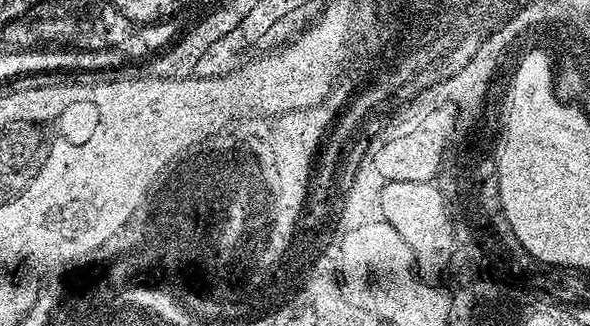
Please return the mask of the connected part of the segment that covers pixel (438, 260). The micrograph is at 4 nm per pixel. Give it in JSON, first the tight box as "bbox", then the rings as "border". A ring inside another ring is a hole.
{"bbox":[381,182,454,282],"border":[[[387,182],[383,186],[381,219],[392,225],[396,234],[408,242],[414,255],[414,267],[427,282],[438,282],[447,275],[446,259],[450,254],[450,240],[454,236],[450,206],[434,182]]]}

